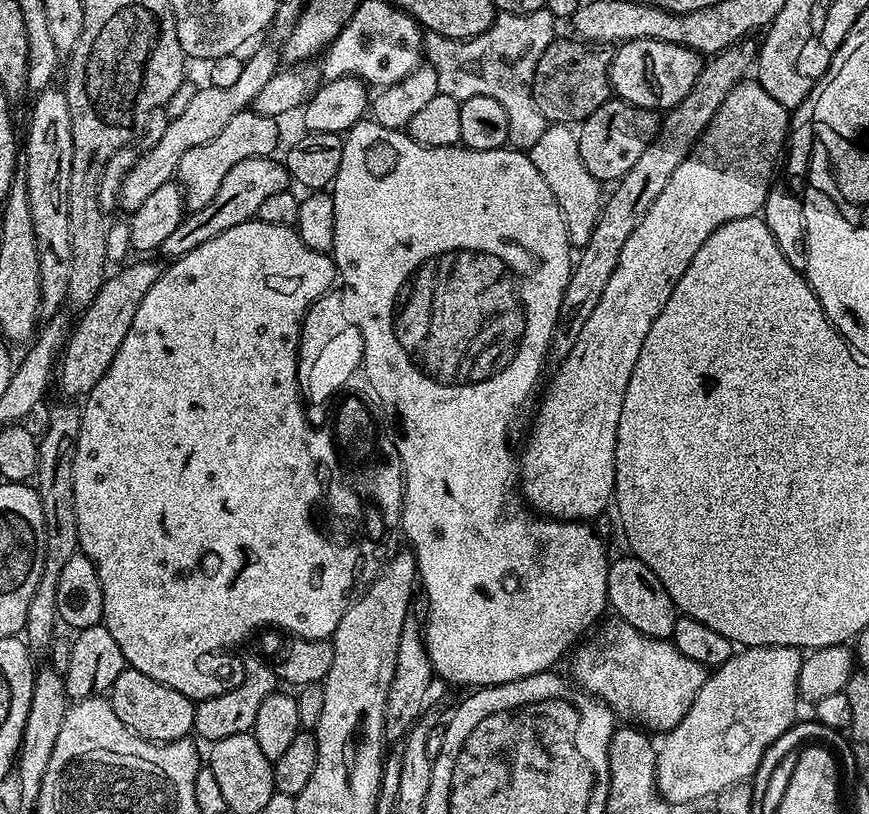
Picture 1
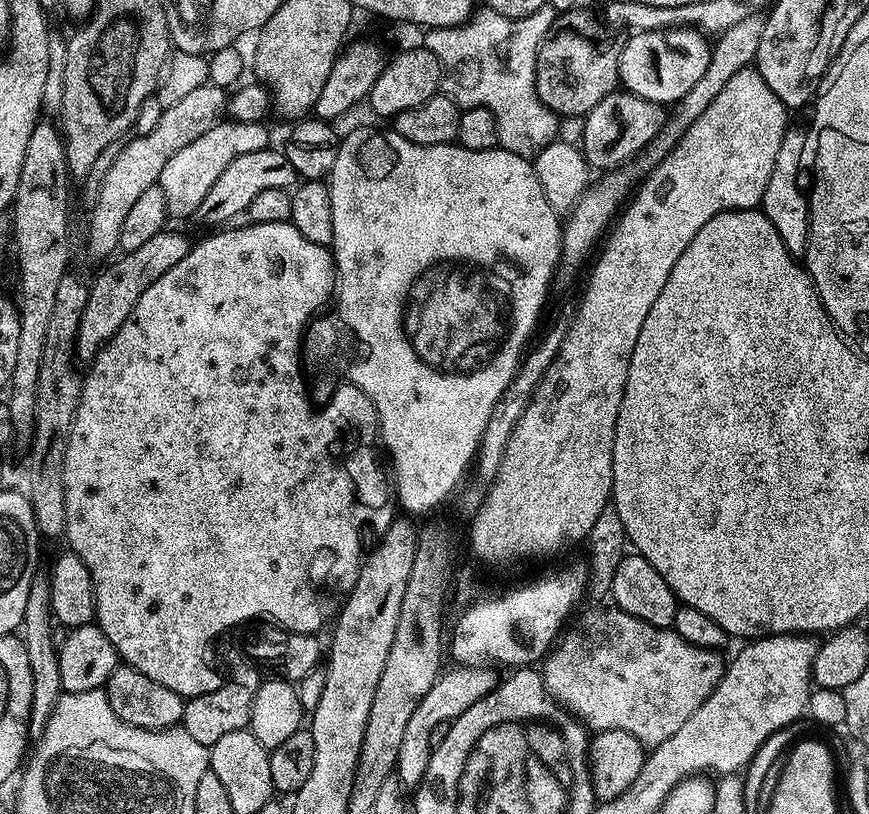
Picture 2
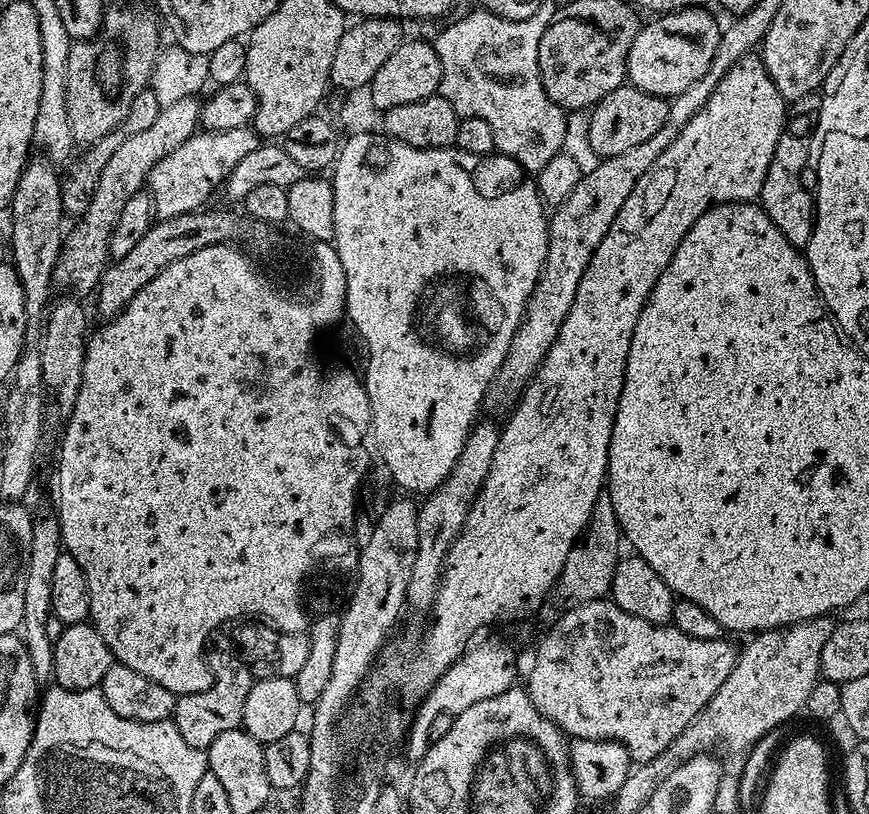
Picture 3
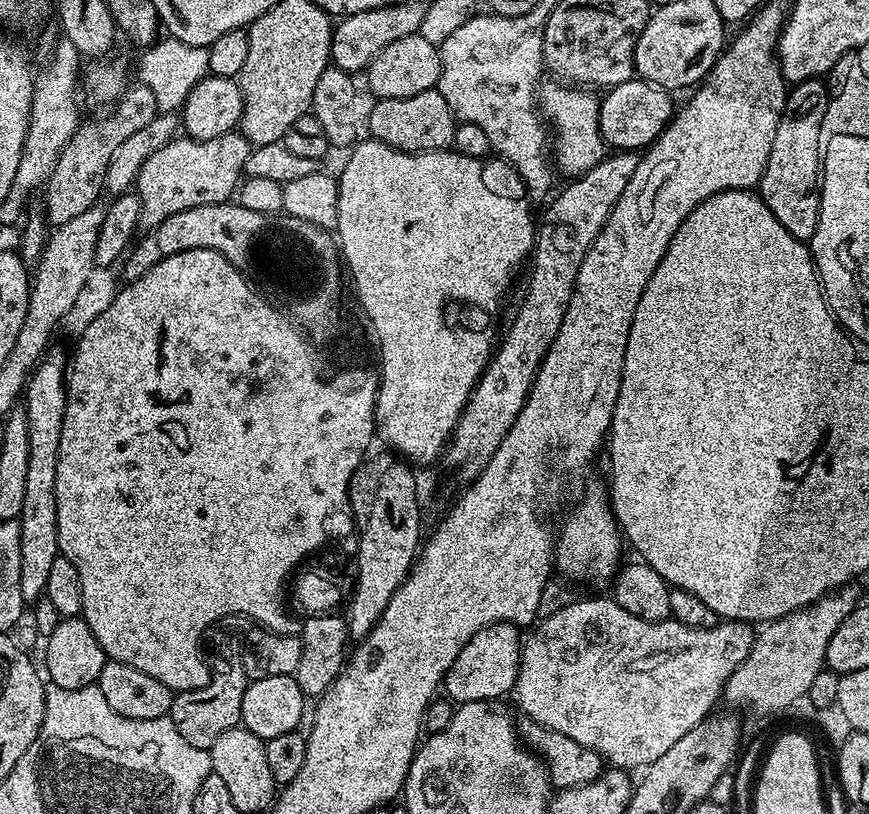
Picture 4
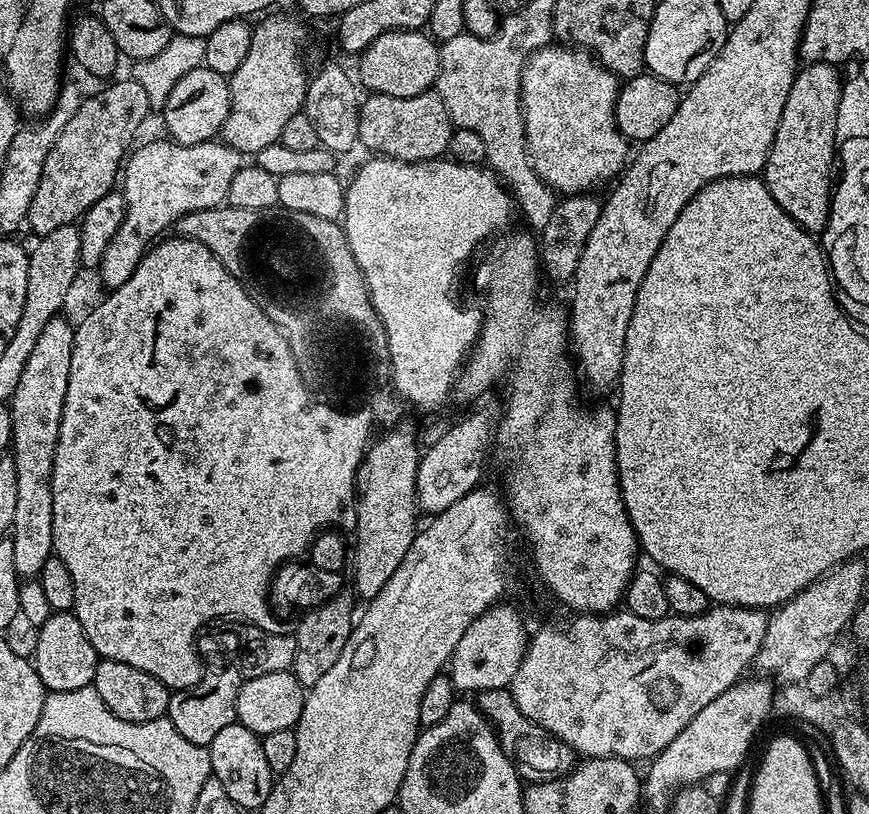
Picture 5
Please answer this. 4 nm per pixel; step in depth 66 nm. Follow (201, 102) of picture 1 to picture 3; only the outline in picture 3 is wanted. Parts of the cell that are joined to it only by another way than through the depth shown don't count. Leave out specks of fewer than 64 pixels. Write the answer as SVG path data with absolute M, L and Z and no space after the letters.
M191 96L190 98L181 98L171 106L161 108L158 118L154 118L154 123L147 130L138 130L138 134L130 134L122 142L122 146L118 146L118 150L114 150L114 154L110 154L110 162L106 162L106 167L102 170L102 178L98 178L94 198L90 198L90 206L73 223L76 225L69 232L67 229L66 235L63 237L56 269L52 275L57 289L69 288L72 291L69 293L72 294L80 294L76 292L95 293L100 276L110 263L108 244L112 240L112 232L116 228L118 214L122 214L126 202L130 202L130 198L134 198L134 194L147 185L148 176L154 170L154 166L158 162L162 162L162 158L166 158L166 154L170 154L170 150L178 150L178 146L182 146L182 142L186 142L191 136L196 135L200 124L201 107L201 101L196 96Z

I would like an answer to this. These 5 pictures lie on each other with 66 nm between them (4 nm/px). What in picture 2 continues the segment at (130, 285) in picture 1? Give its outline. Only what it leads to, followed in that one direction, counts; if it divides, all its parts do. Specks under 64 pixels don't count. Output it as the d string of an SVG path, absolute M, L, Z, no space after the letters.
M165 230L146 238L146 242L138 246L138 250L123 253L119 257L121 260L113 259L113 264L105 272L98 273L96 281L91 281L86 310L82 310L82 322L76 335L75 355L81 361L95 360L109 338L121 328L126 318L130 318L138 298L142 298L144 291L154 282L158 282L158 278L162 278L162 274L166 274L170 266L182 262L192 246L193 241L187 240L182 233Z

